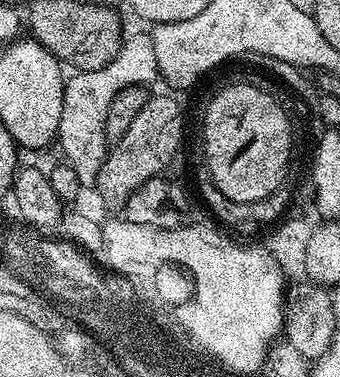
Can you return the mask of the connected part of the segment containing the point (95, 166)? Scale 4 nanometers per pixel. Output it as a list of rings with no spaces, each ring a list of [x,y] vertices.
[[[129,34],[121,42],[120,52],[102,69],[82,73],[79,78],[71,78],[64,85],[62,97],[62,121],[58,121],[56,139],[66,163],[78,175],[81,188],[95,188],[96,178],[110,150],[106,137],[106,109],[118,92],[129,85],[152,85],[157,82],[160,70],[154,58],[154,41],[151,34]]]

